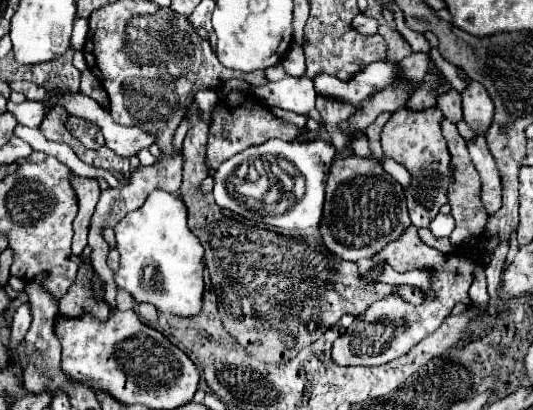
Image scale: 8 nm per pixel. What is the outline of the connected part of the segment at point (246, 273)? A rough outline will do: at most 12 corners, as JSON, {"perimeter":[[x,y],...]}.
{"perimeter":[[192,103],[180,193],[224,327],[276,365],[394,293],[312,235],[224,217],[198,193]]}

